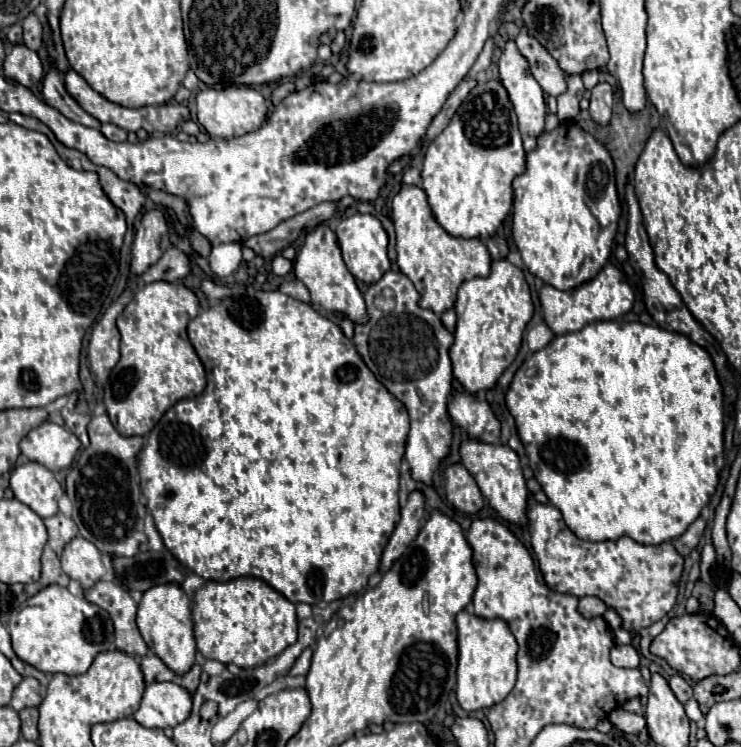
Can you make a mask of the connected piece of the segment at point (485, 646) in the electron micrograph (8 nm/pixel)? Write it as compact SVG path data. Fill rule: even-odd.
M467 609L457 615L459 629L459 669L457 701L465 711L477 711L501 703L515 685L517 641L503 619L485 619Z

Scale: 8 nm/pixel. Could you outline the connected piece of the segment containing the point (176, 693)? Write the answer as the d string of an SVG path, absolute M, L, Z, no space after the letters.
M151 683L145 689L143 701L135 719L145 727L175 727L191 713L193 697L177 683Z

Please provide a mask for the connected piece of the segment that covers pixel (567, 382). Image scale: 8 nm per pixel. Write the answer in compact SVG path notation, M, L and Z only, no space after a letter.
M619 320L595 321L585 325L581 331L567 333L555 337L545 349L531 355L519 371L515 373L511 387L505 395L507 409L515 417L519 437L525 445L529 465L535 471L537 481L541 483L545 495L549 497L551 505L555 505L567 527L585 541L617 541L621 537L631 537L637 543L645 545L659 545L665 541L672 541L683 535L685 529L699 517L701 509L713 497L719 473L725 465L724 461L724 429L725 429L725 397L723 385L717 377L715 365L709 353L693 343L689 337L673 331L665 331L655 325L643 325L640 321L624 322Z

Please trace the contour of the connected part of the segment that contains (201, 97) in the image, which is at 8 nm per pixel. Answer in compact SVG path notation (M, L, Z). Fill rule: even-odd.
M207 87L197 95L197 119L215 139L233 139L257 131L265 123L267 111L269 109L265 97L253 87L227 87L227 89Z

